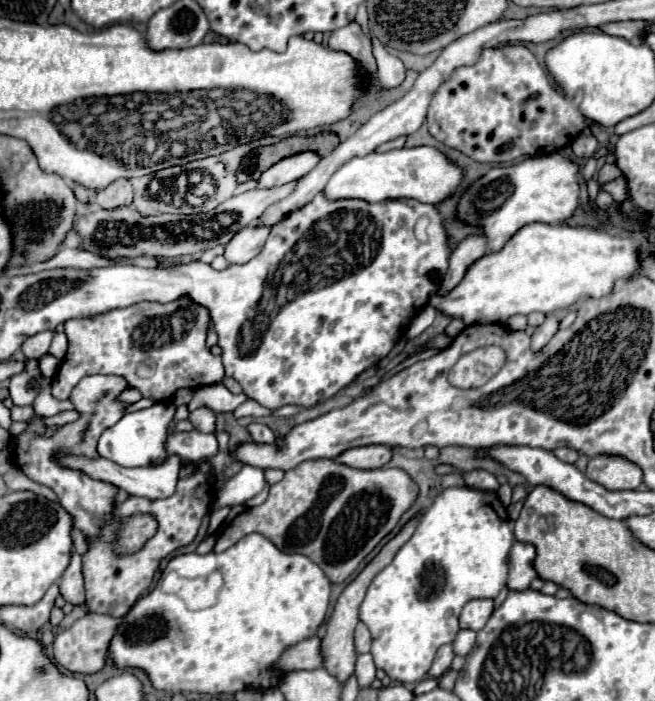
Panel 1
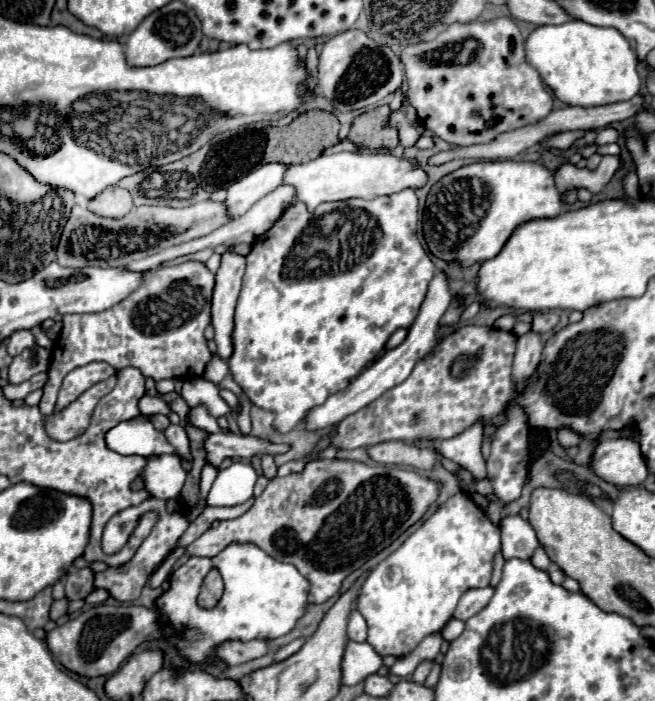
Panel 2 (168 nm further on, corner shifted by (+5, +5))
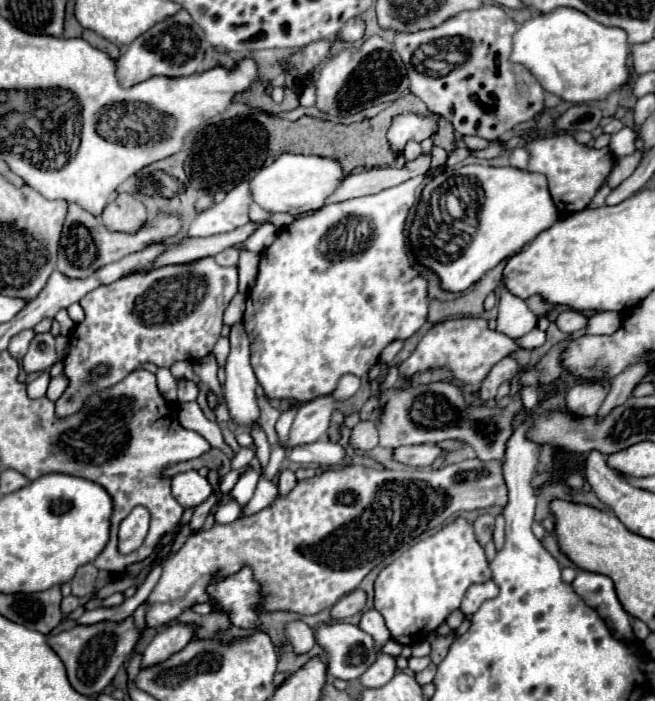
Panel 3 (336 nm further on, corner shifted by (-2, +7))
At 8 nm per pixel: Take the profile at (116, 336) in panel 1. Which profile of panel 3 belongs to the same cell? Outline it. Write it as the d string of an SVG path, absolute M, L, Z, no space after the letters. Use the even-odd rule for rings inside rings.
M203 258L195 264L185 266L163 266L157 270L151 270L147 274L135 274L129 278L121 278L119 282L99 286L97 290L91 290L83 300L81 306L87 314L87 318L75 326L71 332L71 352L65 358L65 376L69 376L69 388L65 394L55 402L57 416L69 416L77 412L83 402L95 392L109 388L123 380L129 372L139 368L143 362L153 362L155 366L169 368L177 360L191 360L197 362L205 354L209 354L221 336L221 324L223 324L223 312L231 298L237 294L237 266L223 268L217 266L213 258ZM97 366L109 366L109 372L105 376L93 378L93 370Z

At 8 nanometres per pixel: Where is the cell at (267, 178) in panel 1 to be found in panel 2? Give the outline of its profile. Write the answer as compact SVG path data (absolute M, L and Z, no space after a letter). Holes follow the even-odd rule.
M264 164L254 172L249 172L234 181L234 184L228 188L228 198L226 198L232 218L242 216L262 196L278 188L288 168L290 168L288 164Z

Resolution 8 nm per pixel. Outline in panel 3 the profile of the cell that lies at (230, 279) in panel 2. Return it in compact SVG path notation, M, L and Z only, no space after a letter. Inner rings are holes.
M243 324L231 326L231 352L225 364L225 404L235 424L251 430L259 422L259 408L255 398L257 378L249 364L249 338Z

